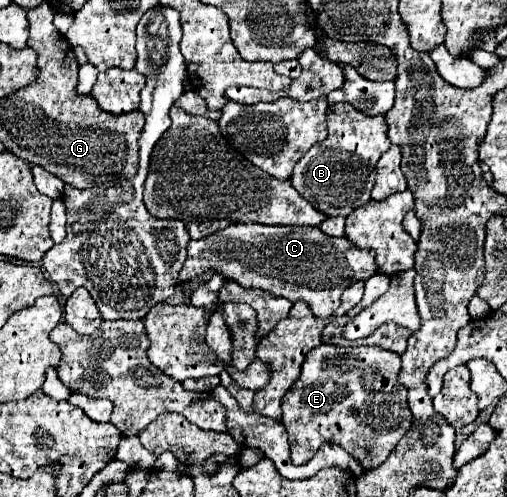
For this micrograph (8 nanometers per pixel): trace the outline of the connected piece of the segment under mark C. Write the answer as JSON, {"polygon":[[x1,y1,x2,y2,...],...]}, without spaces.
{"polygon":[[231,223,227,229,221,229,209,237,203,237,197,241,191,239,187,251,189,251,189,255,181,269,181,281,191,281,197,275,203,275,205,271,213,269,227,279,235,279,243,287,263,289,277,297,285,297,293,303,305,301,305,303,309,303,311,311,317,317,329,317,339,307,339,297,345,287,349,287,355,281,365,281,377,271,373,253,369,253,369,249,353,249,353,245,349,245,349,241,345,241,345,237,341,237,341,239,329,237,329,235,321,233,319,227,309,227,309,225,291,227,291,225]]}

